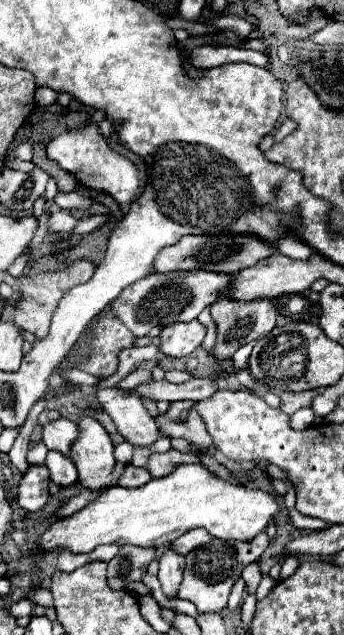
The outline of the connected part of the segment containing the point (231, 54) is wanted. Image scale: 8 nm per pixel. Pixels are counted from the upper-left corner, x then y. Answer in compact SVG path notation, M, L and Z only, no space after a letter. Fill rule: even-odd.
M198 46L188 54L188 58L196 68L212 68L226 62L250 62L268 68L270 62L264 52L234 48L234 46Z

